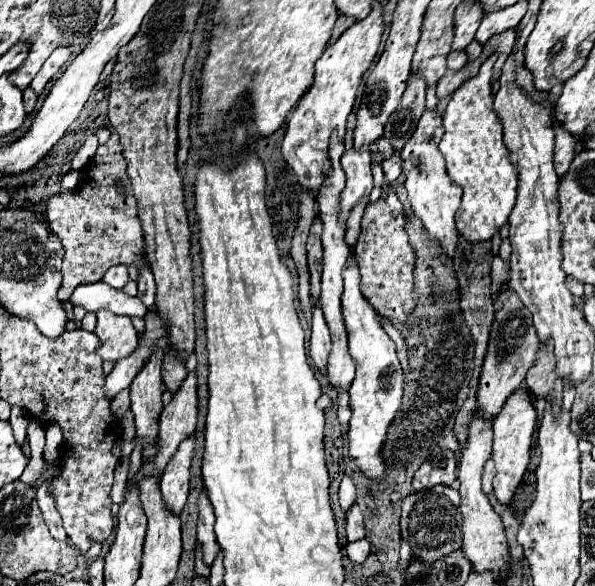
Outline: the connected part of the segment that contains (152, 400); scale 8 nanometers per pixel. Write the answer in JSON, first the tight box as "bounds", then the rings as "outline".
{"bounds":[130,348,162,462],"outline":[[[158,348],[130,386],[136,438],[142,440],[142,462],[152,462],[158,444],[158,420],[162,414],[162,348]]]}

